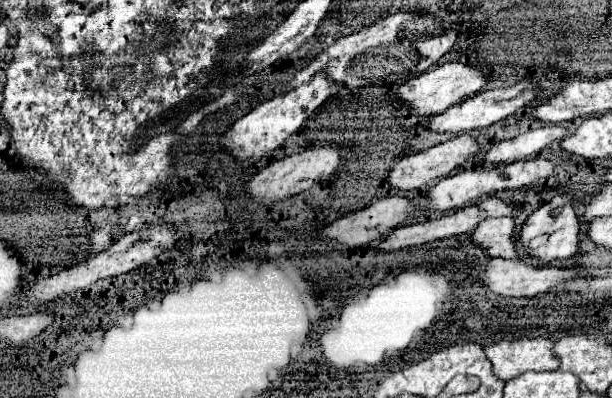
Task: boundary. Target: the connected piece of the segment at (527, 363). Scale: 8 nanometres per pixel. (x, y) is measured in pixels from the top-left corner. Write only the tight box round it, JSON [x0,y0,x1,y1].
[484,339,558,381]

